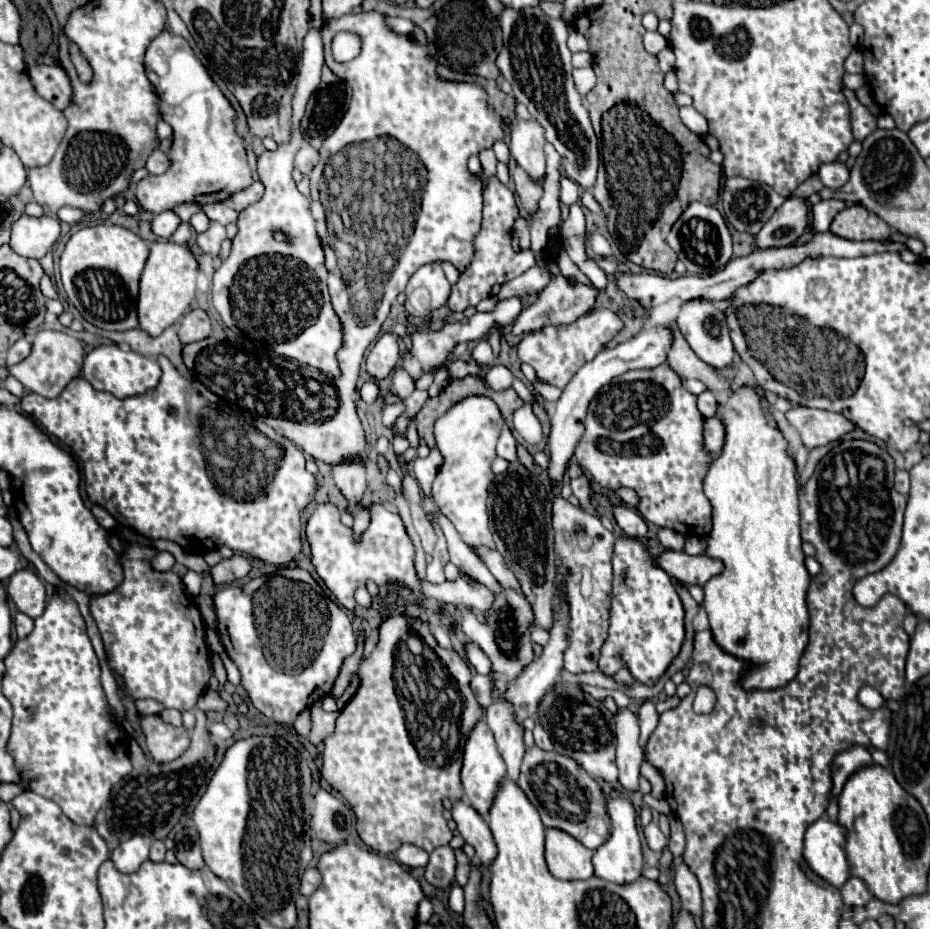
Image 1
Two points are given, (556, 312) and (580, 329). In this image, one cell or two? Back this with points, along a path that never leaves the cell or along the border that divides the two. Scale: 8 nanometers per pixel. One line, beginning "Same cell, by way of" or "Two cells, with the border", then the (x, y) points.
Two cells, with the border (524, 335), (538, 332), (547, 326), (557, 327), (572, 324), (581, 316), (587, 314), (587, 312), (594, 310), (595, 307)

